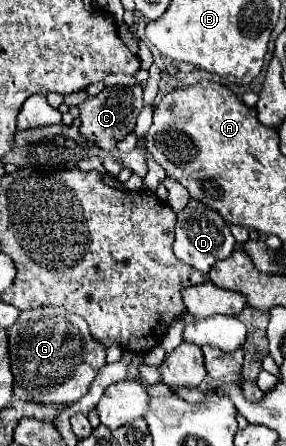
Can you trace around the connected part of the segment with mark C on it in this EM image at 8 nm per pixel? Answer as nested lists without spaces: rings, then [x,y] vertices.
[[[140,83],[104,87],[104,91],[100,95],[88,97],[80,105],[80,121],[82,121],[80,131],[84,137],[94,141],[100,149],[112,151],[112,149],[116,149],[116,143],[124,135],[128,135],[128,131],[134,129],[142,107],[144,107],[144,99],[142,99],[142,85]]]

